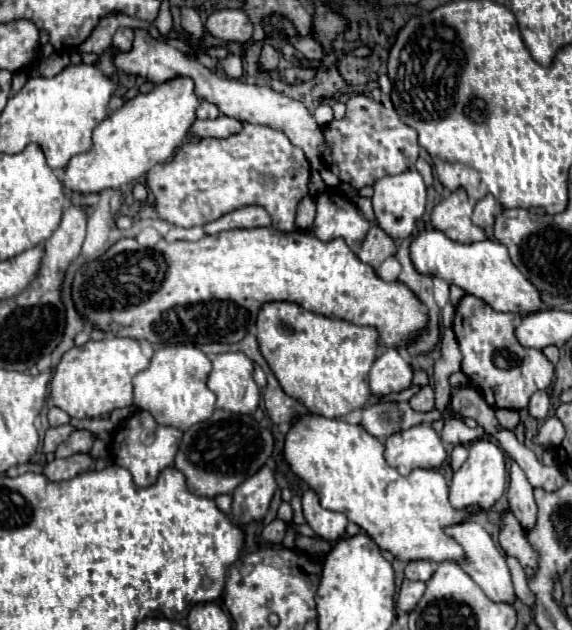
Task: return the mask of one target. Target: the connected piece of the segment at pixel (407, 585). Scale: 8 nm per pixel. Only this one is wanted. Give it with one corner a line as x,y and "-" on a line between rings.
404,580
404,582
402,582
402,588
400,588
400,594
398,594
398,606
400,606
404,612
414,610
416,604
420,602
424,590
426,590
426,584
424,584
424,582

